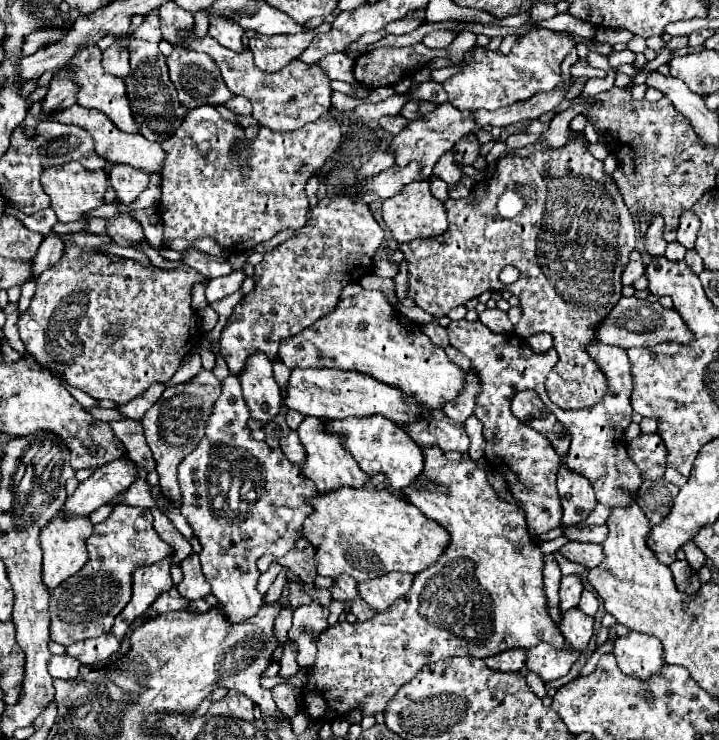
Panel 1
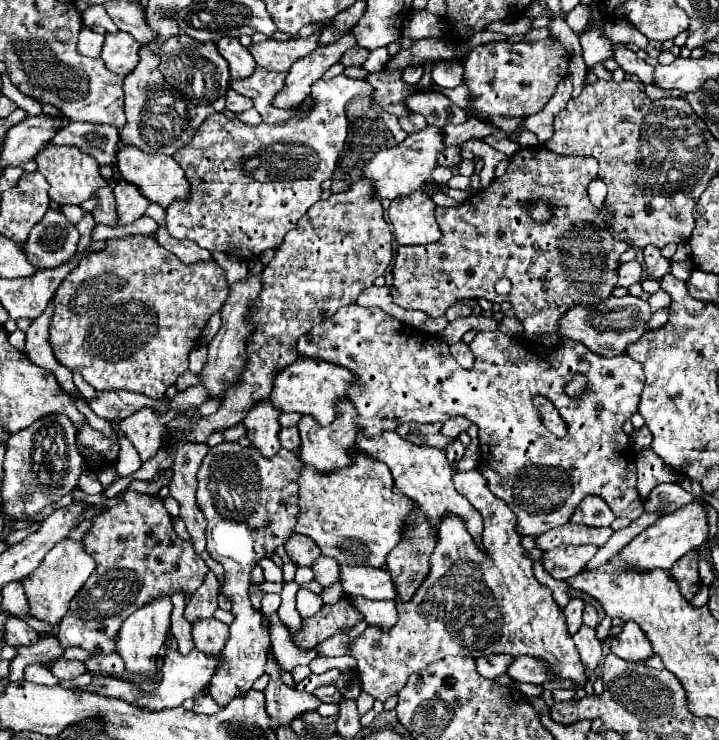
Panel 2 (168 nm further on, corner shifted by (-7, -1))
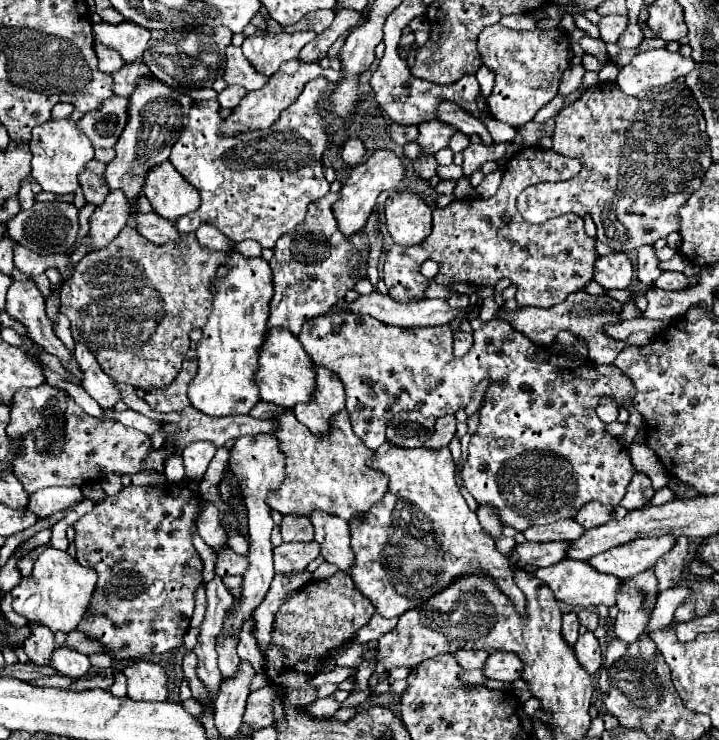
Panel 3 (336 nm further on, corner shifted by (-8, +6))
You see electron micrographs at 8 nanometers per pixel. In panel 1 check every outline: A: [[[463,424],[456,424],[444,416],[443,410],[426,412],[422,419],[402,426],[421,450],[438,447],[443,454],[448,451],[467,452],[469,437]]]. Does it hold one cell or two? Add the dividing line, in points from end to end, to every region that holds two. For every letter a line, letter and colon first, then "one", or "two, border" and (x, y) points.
A: one

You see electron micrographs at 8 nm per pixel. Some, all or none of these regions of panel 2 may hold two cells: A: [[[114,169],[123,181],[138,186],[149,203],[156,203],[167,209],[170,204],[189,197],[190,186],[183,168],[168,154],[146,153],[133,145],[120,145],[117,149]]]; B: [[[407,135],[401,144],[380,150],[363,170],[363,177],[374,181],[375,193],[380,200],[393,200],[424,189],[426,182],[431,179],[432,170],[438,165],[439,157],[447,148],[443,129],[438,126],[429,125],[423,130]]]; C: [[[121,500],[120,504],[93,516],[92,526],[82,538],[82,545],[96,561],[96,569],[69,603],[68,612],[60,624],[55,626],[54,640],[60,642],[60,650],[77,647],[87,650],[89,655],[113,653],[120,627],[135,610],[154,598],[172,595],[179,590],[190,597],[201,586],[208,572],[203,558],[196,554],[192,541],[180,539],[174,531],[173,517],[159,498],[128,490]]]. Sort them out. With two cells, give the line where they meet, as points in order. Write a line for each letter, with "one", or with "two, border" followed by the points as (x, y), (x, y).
A: one
B: one
C: one

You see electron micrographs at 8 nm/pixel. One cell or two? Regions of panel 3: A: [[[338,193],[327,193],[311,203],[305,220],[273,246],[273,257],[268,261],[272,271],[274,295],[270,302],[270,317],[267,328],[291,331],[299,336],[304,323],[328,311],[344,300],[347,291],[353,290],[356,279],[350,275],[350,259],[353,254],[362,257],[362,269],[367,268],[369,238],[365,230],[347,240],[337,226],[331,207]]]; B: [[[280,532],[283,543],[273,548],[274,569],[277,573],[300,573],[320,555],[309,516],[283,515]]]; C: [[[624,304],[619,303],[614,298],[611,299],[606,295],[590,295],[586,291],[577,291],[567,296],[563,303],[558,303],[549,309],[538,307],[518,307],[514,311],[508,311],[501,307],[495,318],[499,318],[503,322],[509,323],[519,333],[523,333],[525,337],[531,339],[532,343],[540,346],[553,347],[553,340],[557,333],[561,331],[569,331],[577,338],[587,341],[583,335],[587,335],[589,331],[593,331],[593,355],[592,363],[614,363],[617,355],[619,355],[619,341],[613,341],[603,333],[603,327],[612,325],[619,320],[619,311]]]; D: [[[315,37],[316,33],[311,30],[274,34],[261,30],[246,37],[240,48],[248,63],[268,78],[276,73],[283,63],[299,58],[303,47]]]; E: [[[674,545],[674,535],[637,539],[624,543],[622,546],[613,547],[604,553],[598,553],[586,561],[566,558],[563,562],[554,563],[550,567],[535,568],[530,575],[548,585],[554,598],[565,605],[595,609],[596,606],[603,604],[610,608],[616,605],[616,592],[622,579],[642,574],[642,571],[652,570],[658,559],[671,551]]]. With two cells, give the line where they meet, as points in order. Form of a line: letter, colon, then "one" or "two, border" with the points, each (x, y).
A: one
B: two, border (314, 540), (298, 541), (283, 542)
C: one
D: one
E: two, border (585, 561), (600, 572), (612, 574), (621, 580)

